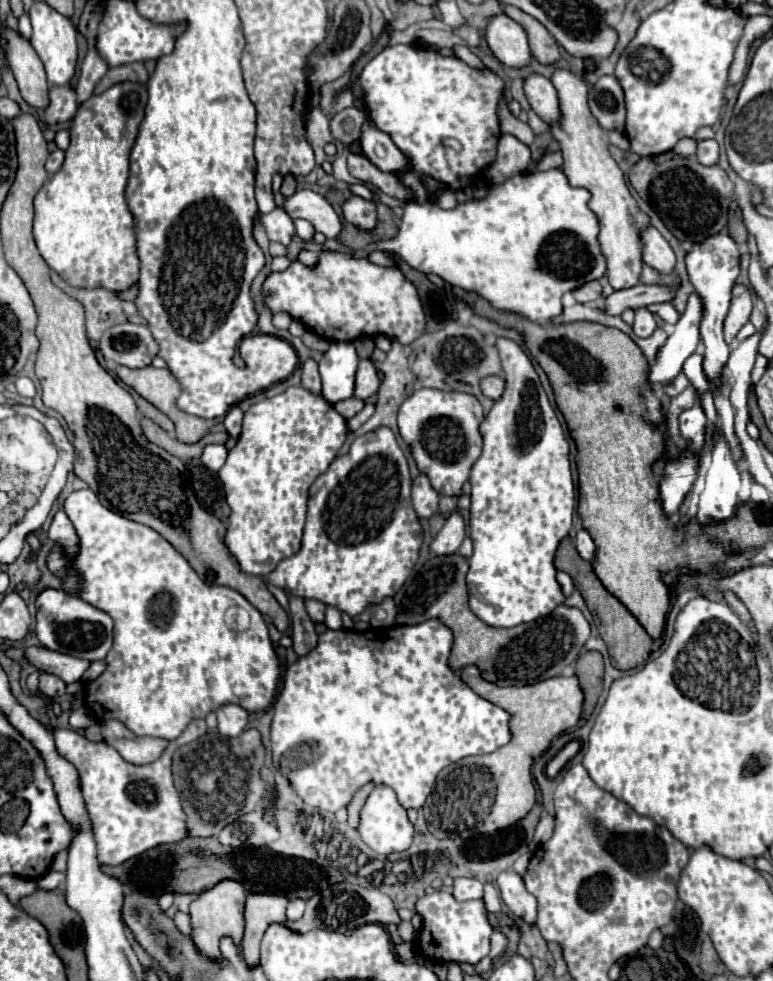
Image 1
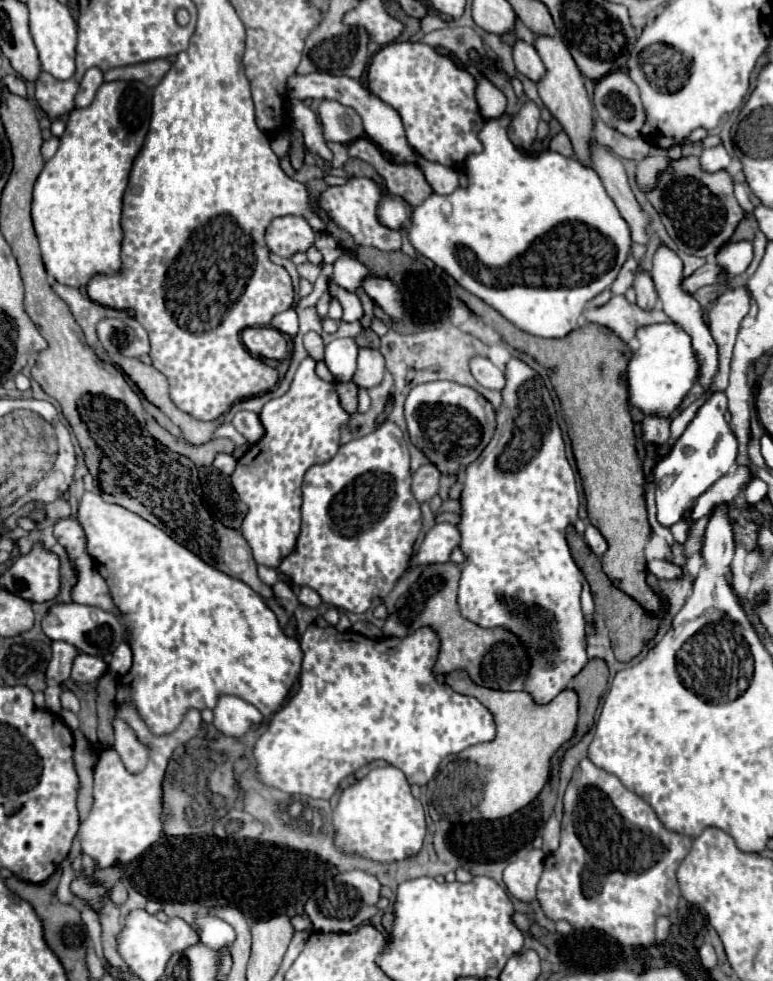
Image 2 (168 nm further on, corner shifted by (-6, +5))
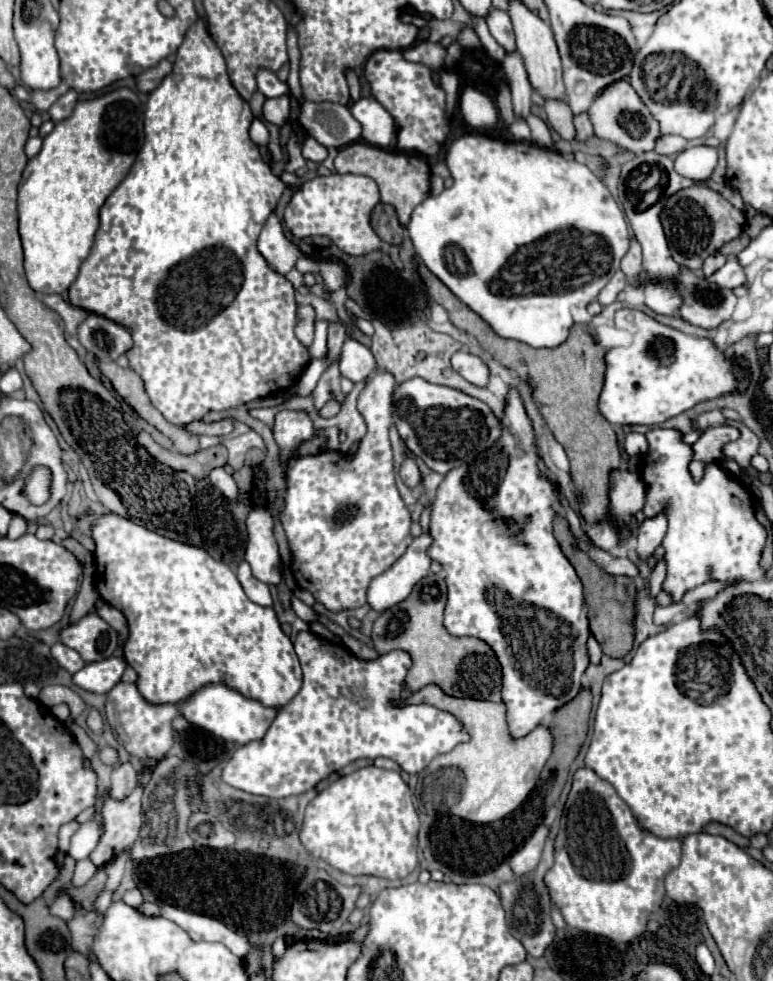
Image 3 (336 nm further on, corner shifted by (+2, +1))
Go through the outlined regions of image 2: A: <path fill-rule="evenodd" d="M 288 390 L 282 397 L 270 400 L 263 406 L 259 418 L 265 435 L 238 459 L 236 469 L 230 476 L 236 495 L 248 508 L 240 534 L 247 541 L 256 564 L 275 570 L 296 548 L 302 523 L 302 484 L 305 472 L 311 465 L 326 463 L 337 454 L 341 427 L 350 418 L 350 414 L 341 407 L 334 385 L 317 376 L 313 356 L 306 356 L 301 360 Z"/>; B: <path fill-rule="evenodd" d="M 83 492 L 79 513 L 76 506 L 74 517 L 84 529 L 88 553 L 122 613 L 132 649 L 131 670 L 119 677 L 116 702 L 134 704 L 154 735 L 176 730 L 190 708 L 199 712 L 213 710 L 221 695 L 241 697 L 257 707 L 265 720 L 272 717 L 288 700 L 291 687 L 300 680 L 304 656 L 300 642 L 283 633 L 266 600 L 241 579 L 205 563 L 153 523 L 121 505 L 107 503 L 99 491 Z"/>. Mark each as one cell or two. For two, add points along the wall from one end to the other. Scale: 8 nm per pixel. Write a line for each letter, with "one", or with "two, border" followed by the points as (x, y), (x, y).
A: one
B: one

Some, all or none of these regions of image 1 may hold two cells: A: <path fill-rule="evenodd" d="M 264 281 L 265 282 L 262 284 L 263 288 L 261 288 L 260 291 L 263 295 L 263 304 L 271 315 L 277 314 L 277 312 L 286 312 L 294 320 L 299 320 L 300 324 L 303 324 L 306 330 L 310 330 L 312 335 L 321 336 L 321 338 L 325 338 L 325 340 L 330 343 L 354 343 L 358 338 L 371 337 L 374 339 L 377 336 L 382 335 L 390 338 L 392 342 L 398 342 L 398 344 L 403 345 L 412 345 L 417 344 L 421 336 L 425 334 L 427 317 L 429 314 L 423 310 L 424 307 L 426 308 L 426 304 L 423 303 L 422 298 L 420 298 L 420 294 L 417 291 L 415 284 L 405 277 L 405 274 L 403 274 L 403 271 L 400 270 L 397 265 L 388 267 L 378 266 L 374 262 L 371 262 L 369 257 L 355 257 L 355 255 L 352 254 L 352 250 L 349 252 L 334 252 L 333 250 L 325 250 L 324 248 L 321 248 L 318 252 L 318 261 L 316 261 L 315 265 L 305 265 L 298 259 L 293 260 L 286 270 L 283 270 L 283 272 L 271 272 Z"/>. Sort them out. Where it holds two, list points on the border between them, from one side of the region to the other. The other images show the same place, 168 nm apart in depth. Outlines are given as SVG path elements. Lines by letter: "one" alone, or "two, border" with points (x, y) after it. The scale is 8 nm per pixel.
A: one

